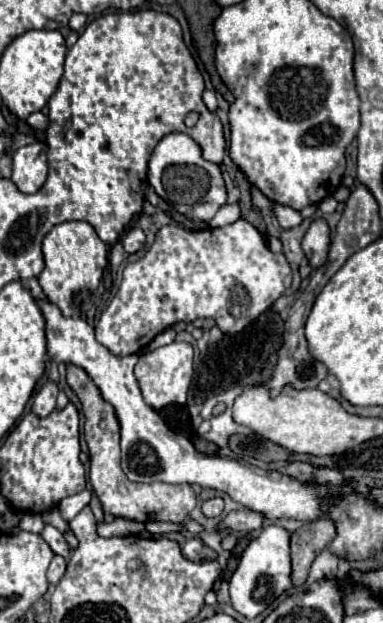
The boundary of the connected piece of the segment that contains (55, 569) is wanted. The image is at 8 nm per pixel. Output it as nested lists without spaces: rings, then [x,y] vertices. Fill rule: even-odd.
[[[56,555],[50,563],[50,569],[48,569],[48,581],[52,585],[58,585],[58,581],[64,577],[64,573],[66,573],[66,561]]]

